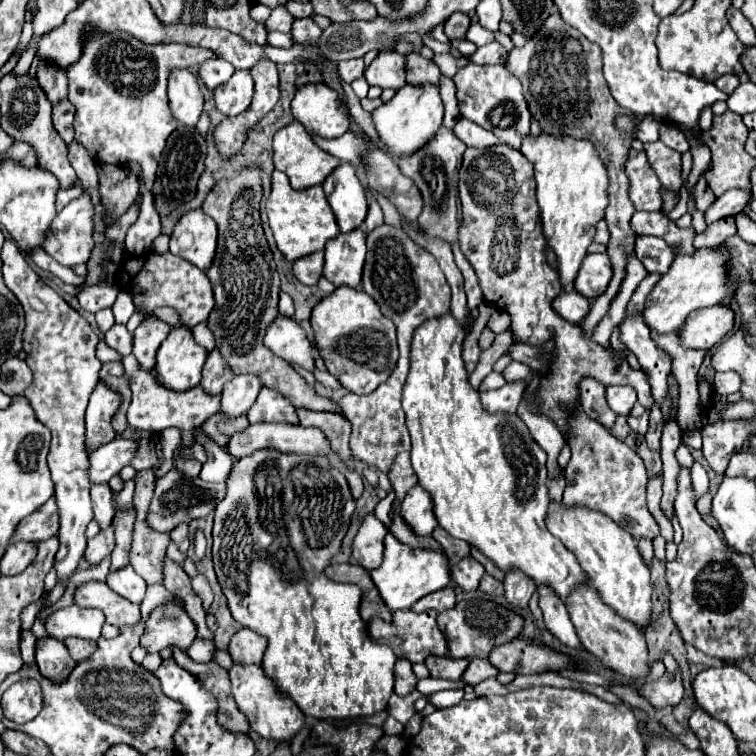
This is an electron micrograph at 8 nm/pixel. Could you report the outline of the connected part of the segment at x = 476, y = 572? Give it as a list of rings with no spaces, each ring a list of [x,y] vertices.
[[[464,558],[450,570],[452,584],[458,586],[462,592],[476,590],[482,576],[484,576],[484,566],[474,558]]]

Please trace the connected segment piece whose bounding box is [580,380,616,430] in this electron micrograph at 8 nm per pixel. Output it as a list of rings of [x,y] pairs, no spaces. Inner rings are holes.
[[[584,380],[580,382],[580,402],[582,402],[582,408],[584,412],[600,422],[604,428],[612,428],[614,426],[614,420],[616,420],[616,414],[610,410],[610,406],[606,404],[606,398],[604,398],[604,384],[596,382],[596,380]]]

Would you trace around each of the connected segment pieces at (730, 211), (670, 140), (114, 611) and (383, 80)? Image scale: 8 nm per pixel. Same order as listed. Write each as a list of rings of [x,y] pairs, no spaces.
[[[728,190],[720,198],[716,198],[716,202],[704,212],[706,224],[712,224],[724,216],[736,216],[746,206],[748,198],[750,194],[746,190]]]
[[[670,124],[660,126],[660,142],[664,142],[668,148],[676,152],[686,152],[690,148],[684,134],[676,126],[670,126]]]
[[[88,582],[82,584],[74,600],[80,608],[98,608],[104,612],[106,622],[122,628],[122,626],[136,626],[142,616],[140,616],[140,606],[128,602],[126,598],[120,598],[116,592],[108,588],[106,582]]]
[[[390,50],[380,52],[364,72],[370,86],[400,90],[406,84],[406,56]]]

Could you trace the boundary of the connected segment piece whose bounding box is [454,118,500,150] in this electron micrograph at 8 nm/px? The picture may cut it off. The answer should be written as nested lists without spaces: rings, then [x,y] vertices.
[[[460,118],[458,124],[454,126],[454,134],[470,148],[490,148],[490,146],[496,146],[500,144],[500,140],[490,132],[490,130],[484,130],[482,126],[476,126],[474,122],[468,122],[466,118]]]

